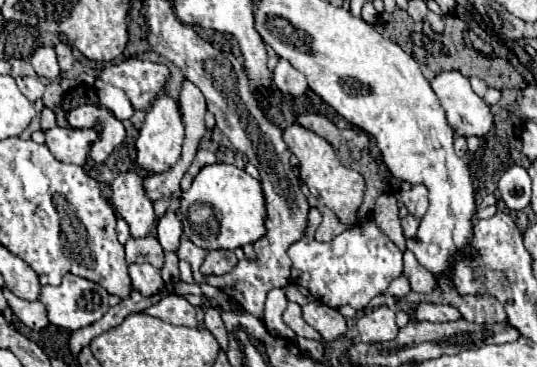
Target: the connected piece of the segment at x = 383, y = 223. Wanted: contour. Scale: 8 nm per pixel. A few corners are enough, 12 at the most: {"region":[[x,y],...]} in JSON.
{"region":[[382,194],[376,200],[372,222],[402,252],[402,234],[396,198]]}

